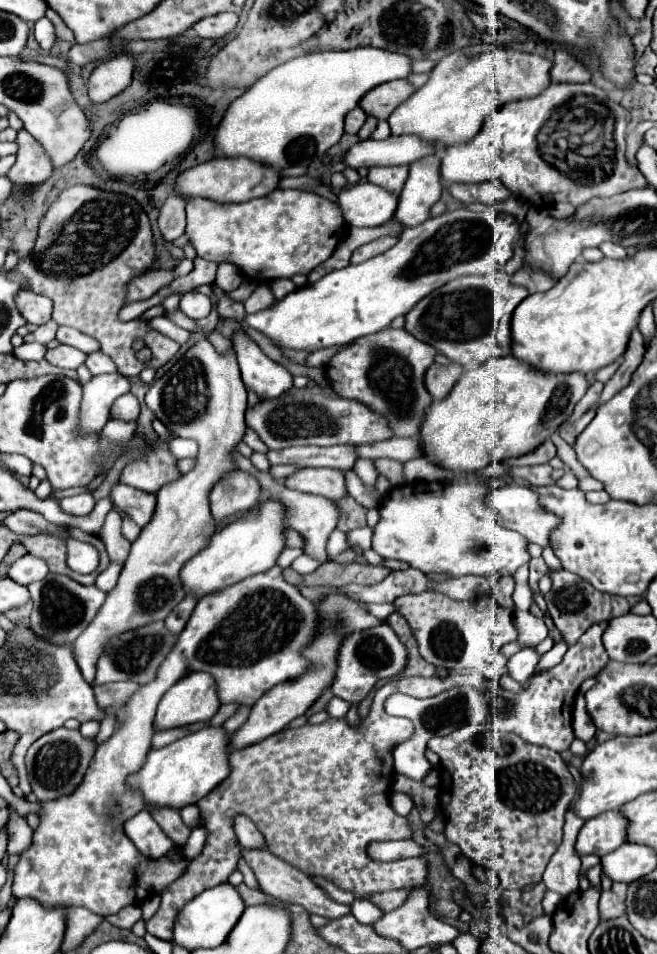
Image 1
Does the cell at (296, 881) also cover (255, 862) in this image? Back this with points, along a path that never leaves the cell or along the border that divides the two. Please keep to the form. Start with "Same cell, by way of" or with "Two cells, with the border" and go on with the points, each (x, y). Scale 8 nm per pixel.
Same cell, by way of (274, 875)

